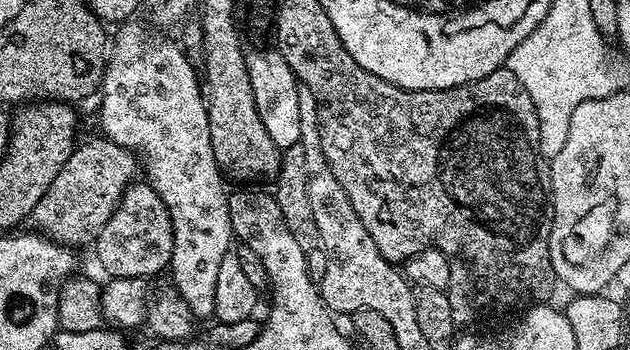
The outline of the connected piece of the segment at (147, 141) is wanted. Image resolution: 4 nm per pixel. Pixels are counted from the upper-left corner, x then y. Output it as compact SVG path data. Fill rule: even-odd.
M127 24L122 27L123 30L119 34L119 39L114 39L113 45L109 50L109 61L106 63L103 72L103 84L101 87L101 95L103 99L99 102L99 122L103 125L102 133L109 140L113 140L117 144L121 144L121 148L130 150L135 155L138 165L145 173L146 182L154 188L157 196L161 196L161 200L165 204L165 208L169 212L169 220L173 224L173 252L169 265L169 273L171 278L175 281L173 286L174 293L181 296L181 300L185 300L187 310L193 314L196 320L203 320L215 318L215 297L217 296L217 272L221 268L221 260L229 257L227 250L233 243L233 235L231 233L231 221L229 220L229 210L227 208L228 191L223 190L225 184L225 177L222 171L219 170L217 160L214 159L213 147L210 144L209 138L209 116L206 112L206 104L204 102L204 91L201 89L201 78L195 70L191 67L189 59L183 55L183 50L179 46L174 46L171 42L150 42L151 34L143 26L131 26Z

